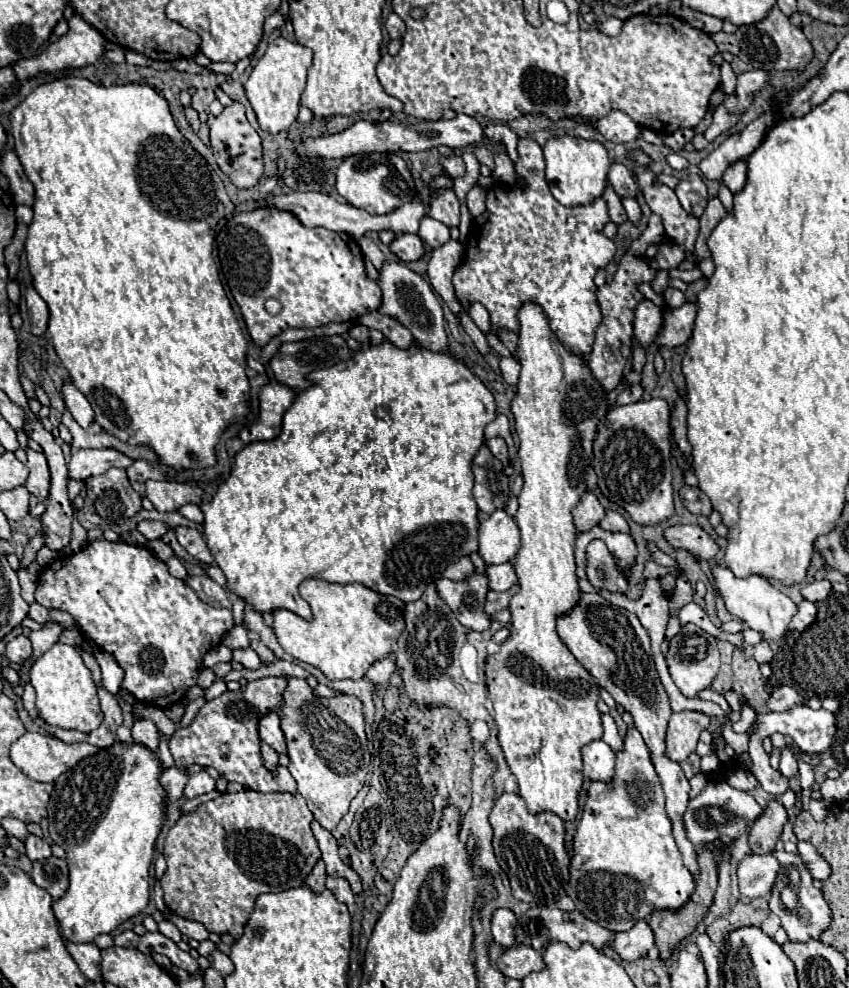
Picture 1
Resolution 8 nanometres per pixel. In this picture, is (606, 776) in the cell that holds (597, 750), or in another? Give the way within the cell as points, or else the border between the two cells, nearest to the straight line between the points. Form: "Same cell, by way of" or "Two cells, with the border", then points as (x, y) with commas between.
Same cell, by way of (605, 762)

